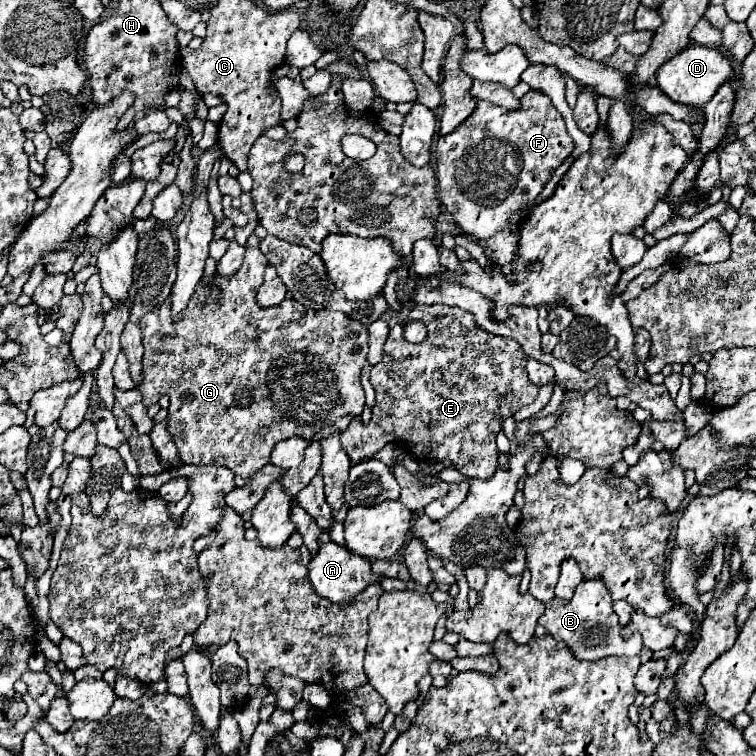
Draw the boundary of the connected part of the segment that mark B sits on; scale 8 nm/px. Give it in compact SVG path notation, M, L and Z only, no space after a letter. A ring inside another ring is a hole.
M602 578L582 580L570 600L562 600L562 598L554 596L544 606L546 606L546 610L540 616L540 624L558 642L566 642L570 652L580 660L600 660L610 654L612 656L634 656L642 648L642 644L638 644L638 638L624 640L620 636L622 626L618 622L618 616L612 610L612 598L610 598ZM598 626L604 628L604 634L594 634L594 628L598 628Z

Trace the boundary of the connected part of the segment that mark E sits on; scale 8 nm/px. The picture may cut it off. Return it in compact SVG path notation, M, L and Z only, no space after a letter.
M418 304L408 312L408 320L424 322L428 336L424 342L412 344L404 338L404 324L396 324L390 330L384 346L384 358L370 370L370 384L376 390L372 418L367 425L360 420L352 420L348 424L348 428L340 434L344 450L356 464L372 456L384 444L394 442L404 450L408 446L408 452L422 462L448 458L452 466L456 466L468 478L490 478L498 460L496 434L502 428L502 422L520 408L532 404L538 396L538 388L528 380L526 374L526 354L512 338L502 338L478 328L474 316L460 308L446 304Z

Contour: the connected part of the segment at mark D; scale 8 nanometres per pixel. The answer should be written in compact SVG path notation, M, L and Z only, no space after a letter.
M692 44L686 50L682 50L680 54L676 54L672 60L664 62L664 66L658 68L656 72L656 80L658 80L658 88L662 92L668 94L670 100L674 102L682 102L688 106L698 106L702 108L718 90L720 84L732 80L734 70L728 62L728 58L718 52L716 48L706 48L700 44Z

